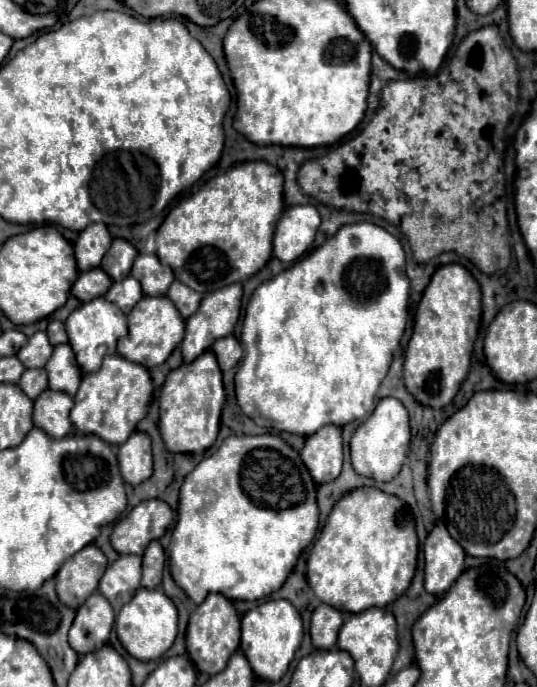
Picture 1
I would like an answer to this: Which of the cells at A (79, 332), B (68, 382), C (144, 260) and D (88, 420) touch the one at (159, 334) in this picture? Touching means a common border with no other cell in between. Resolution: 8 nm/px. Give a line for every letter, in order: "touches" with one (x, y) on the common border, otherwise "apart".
A: touches (124, 335)
B: apart
C: touches (155, 296)
D: touches (132, 361)

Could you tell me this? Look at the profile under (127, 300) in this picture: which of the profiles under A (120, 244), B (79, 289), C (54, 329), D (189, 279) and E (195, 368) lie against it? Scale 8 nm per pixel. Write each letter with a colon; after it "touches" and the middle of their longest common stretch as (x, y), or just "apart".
A: touches (121, 279)
B: touches (108, 289)
C: apart
D: apart
E: apart

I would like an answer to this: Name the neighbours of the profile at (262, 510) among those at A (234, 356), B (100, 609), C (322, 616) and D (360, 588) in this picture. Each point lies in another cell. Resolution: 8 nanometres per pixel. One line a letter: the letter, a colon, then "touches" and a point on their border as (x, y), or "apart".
A: apart
B: apart
C: apart
D: touches (313, 540)

